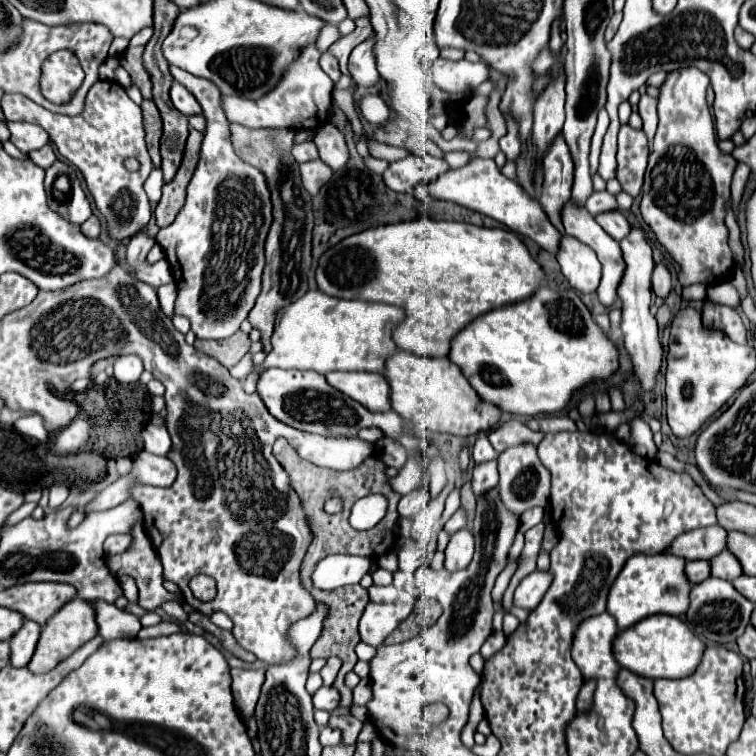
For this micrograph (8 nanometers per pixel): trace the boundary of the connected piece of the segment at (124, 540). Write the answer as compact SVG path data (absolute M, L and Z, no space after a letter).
M111 535L105 539L105 553L125 553L133 543L131 535Z

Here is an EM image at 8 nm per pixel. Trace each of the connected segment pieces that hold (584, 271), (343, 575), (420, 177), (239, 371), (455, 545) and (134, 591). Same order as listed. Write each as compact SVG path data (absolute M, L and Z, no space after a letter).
M565 235L559 243L557 261L571 287L583 293L593 293L597 289L601 279L601 263L589 245Z
M329 555L317 564L311 579L321 591L333 591L345 585L359 583L371 569L371 559L355 555Z
M409 155L389 165L389 169L383 173L383 181L393 191L409 193L417 185L431 183L447 171L449 171L449 165L445 159L431 157L431 155L423 155L423 157Z
M247 353L233 369L229 369L237 379L245 379L251 371L253 371L253 367L255 367L255 363L253 363L253 359L251 359L251 353Z
M469 529L457 531L445 549L445 569L465 569L473 559L473 533Z
M119 577L119 583L121 583L123 591L125 591L125 597L127 597L131 603L135 603L135 601L139 599L139 589L137 589L135 579L133 579L133 577Z

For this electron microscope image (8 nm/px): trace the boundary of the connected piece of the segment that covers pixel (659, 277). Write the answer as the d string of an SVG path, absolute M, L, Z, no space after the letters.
M655 263L651 285L657 297L667 297L667 293L671 291L671 271L665 263Z

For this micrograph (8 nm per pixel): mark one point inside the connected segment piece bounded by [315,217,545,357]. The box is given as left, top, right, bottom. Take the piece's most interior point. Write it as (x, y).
(443, 274)

